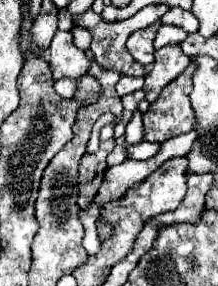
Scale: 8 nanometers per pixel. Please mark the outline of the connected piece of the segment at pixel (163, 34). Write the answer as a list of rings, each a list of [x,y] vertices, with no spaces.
[[[162,26],[158,30],[158,36],[154,40],[154,48],[164,48],[168,44],[180,44],[188,34],[182,30],[182,28],[176,28],[176,26]]]

